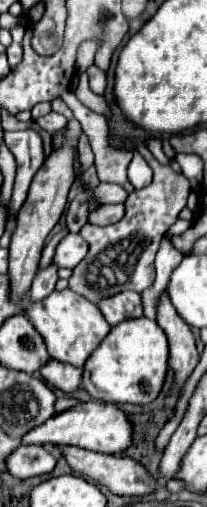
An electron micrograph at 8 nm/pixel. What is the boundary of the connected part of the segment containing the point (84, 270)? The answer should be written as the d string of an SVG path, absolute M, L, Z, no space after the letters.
M137 143L135 149L137 153L143 155L143 159L153 169L151 185L127 195L125 215L119 223L107 225L107 227L85 225L79 233L89 243L89 255L73 269L69 287L93 303L97 303L97 299L101 297L117 295L127 289L141 293L153 285L155 281L153 261L159 251L159 243L167 233L167 229L177 221L179 211L187 205L187 197L191 189L187 177L181 173L175 173L167 165L163 167L143 143Z

